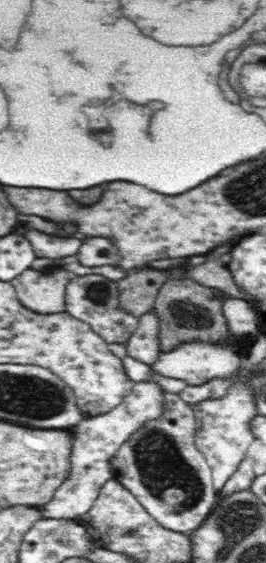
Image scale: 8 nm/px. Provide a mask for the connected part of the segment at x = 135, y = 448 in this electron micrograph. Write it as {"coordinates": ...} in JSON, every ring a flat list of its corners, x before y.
{"coordinates":[[164,392,164,412,160,414,158,420,148,420,140,430,136,430,116,452,116,456,110,460,112,464,112,476,116,482,124,484,136,498,138,502,158,520,162,528,168,528,170,532,182,532,190,536,194,530,198,530,204,520,212,514,214,504,220,500,220,490,214,488,214,476,212,470,206,462,206,456,196,448,196,432,198,432,198,422,196,414,190,404,182,402,178,394,168,394]]}

